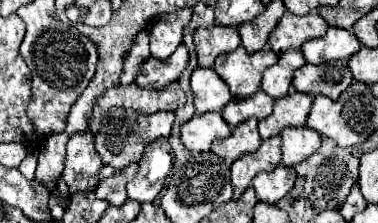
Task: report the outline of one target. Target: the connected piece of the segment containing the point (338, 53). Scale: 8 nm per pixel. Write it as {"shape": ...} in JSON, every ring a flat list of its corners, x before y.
{"shape":[[328,27,328,33,320,39,310,39,302,45,302,53,308,63,324,63,348,59,362,49,362,43,352,31,340,27]]}

